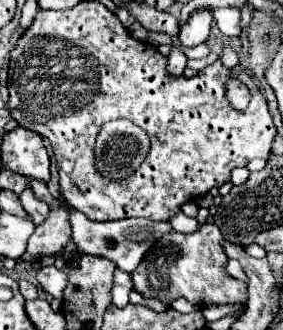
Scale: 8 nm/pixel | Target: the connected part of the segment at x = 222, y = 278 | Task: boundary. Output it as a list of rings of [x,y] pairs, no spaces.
[[[203,224],[191,234],[165,234],[159,238],[159,242],[155,242],[155,246],[131,274],[133,288],[145,298],[157,298],[161,302],[185,298],[197,308],[215,304],[247,304],[247,284],[231,278],[225,272],[229,256],[225,254],[223,240],[223,234],[213,224]]]

